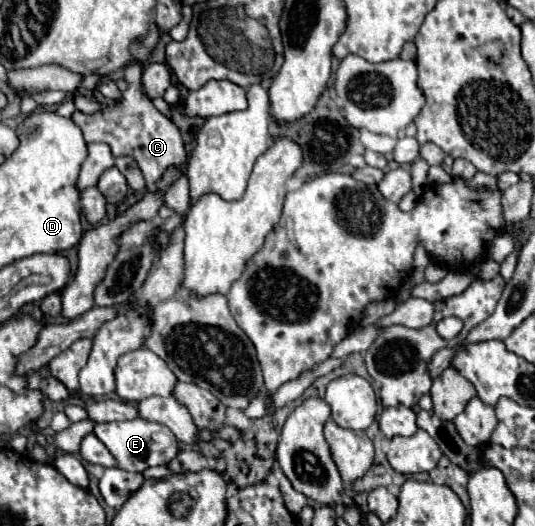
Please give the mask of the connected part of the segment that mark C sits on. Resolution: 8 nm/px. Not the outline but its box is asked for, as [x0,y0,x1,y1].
[73,22,191,216]

